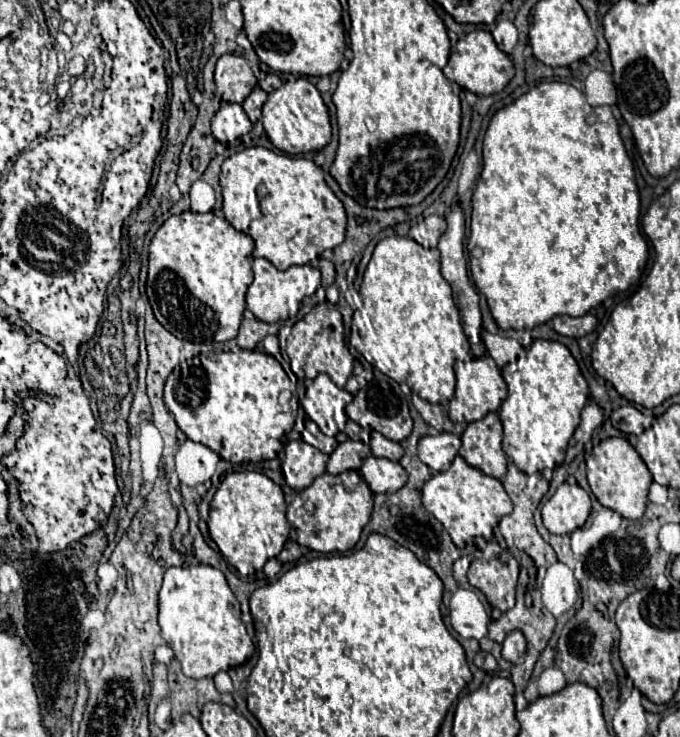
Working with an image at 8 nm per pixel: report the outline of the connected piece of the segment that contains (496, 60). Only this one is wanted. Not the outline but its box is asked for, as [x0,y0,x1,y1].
[443,30,515,96]

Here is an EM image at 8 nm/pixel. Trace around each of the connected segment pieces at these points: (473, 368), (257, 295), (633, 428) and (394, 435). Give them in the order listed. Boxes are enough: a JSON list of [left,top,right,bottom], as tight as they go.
[[449,354,507,422],[247,258,321,322],[611,404,651,436],[345,372,413,445]]

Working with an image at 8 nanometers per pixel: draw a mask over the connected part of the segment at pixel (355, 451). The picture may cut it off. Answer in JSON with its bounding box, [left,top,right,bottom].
[327,440,365,474]

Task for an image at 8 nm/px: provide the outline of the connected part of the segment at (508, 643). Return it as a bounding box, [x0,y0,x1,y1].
[501,630,527,664]

